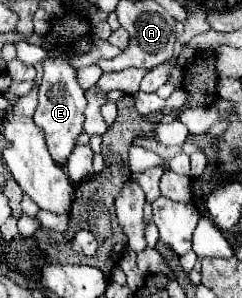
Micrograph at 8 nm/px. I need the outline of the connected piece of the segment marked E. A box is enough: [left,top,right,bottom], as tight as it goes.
[33,59,85,165]

